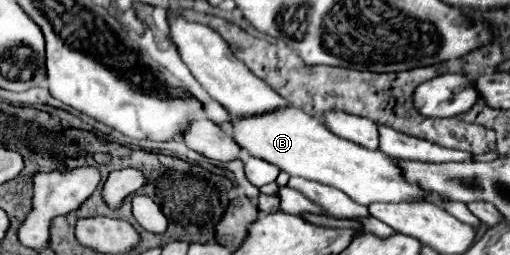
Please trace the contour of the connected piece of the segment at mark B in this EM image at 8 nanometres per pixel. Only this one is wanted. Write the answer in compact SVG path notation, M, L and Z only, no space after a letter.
M286 107L286 111L276 111L276 115L258 115L258 119L234 119L232 123L234 139L244 147L252 157L264 159L288 175L304 177L310 181L320 181L344 191L352 201L360 205L370 205L376 201L382 203L436 203L442 205L446 199L422 189L416 183L404 179L402 169L394 157L384 155L382 151L372 151L362 145L350 143L334 135L320 119L306 115L300 109Z

